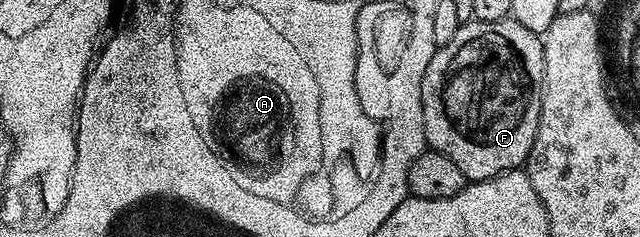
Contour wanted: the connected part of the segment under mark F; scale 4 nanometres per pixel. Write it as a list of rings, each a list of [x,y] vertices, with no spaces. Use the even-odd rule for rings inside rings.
[[[513,20],[504,22],[463,22],[459,26],[456,36],[448,40],[448,44],[437,47],[428,64],[428,68],[422,77],[422,107],[424,108],[424,132],[426,133],[426,145],[431,150],[440,152],[464,172],[464,176],[470,182],[488,182],[498,174],[506,174],[510,170],[519,169],[525,163],[526,157],[534,143],[534,137],[538,131],[538,117],[542,107],[542,81],[544,80],[544,52],[542,51],[542,38],[533,34],[524,24]]]

